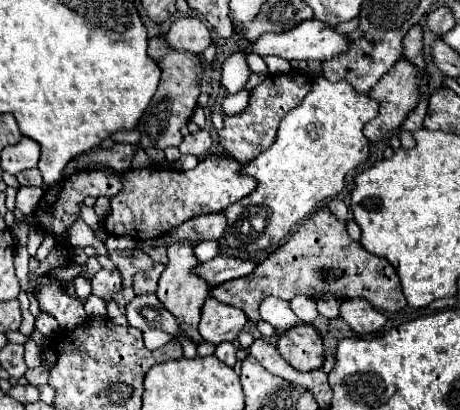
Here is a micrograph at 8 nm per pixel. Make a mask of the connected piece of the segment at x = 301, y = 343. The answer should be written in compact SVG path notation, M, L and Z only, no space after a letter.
M297 324L279 338L279 354L297 370L309 372L323 364L323 340L311 324Z

